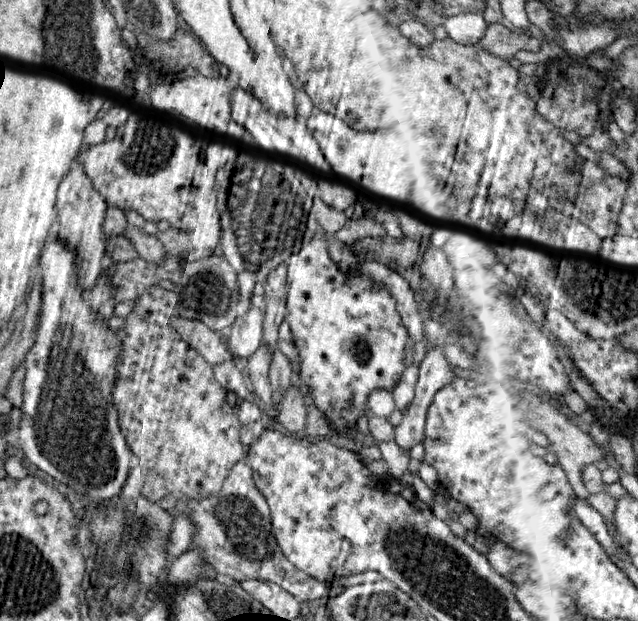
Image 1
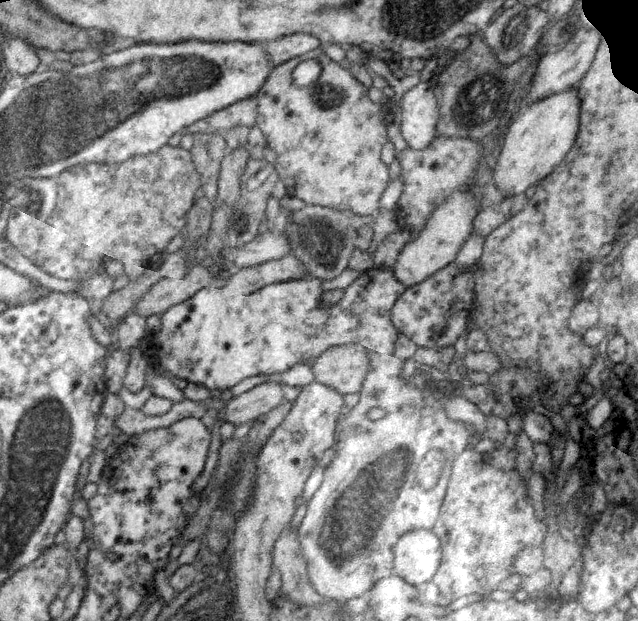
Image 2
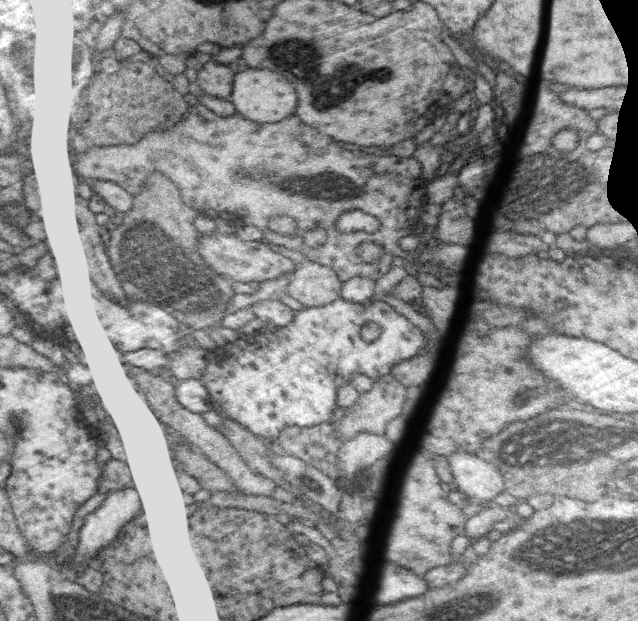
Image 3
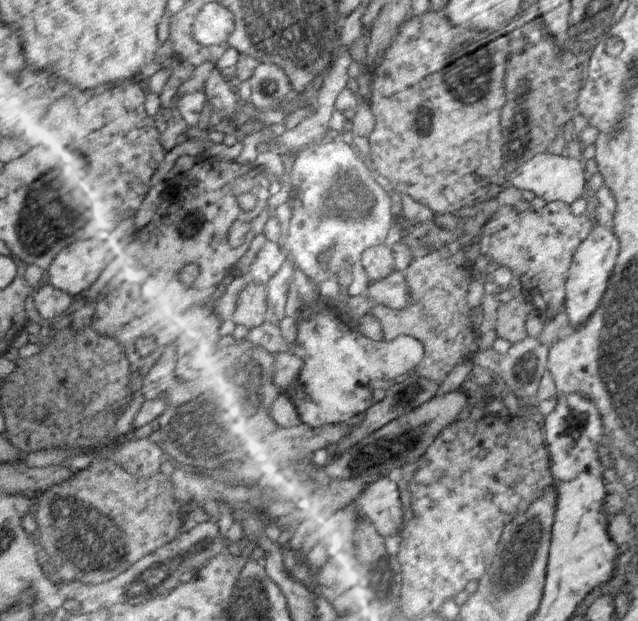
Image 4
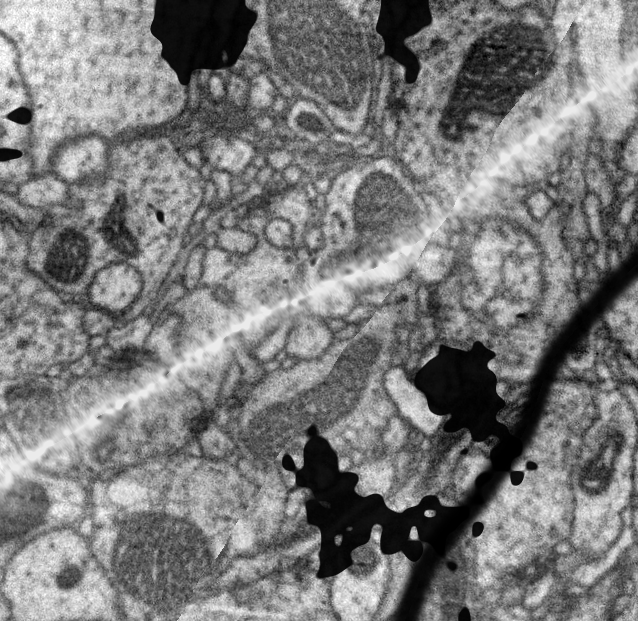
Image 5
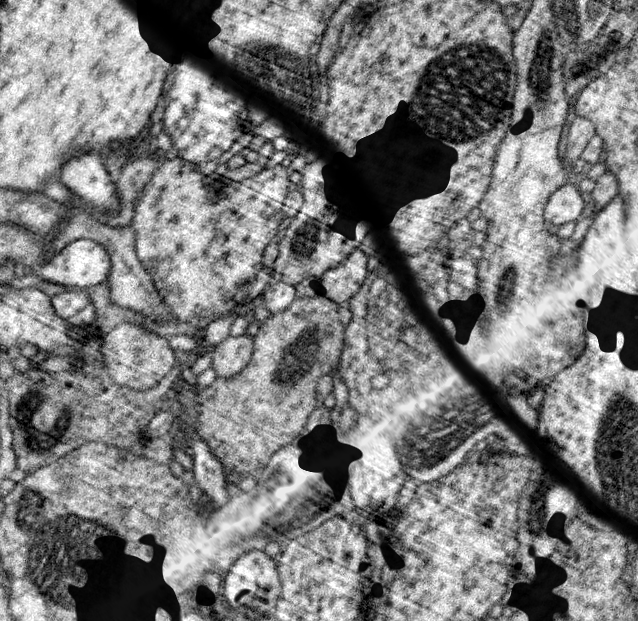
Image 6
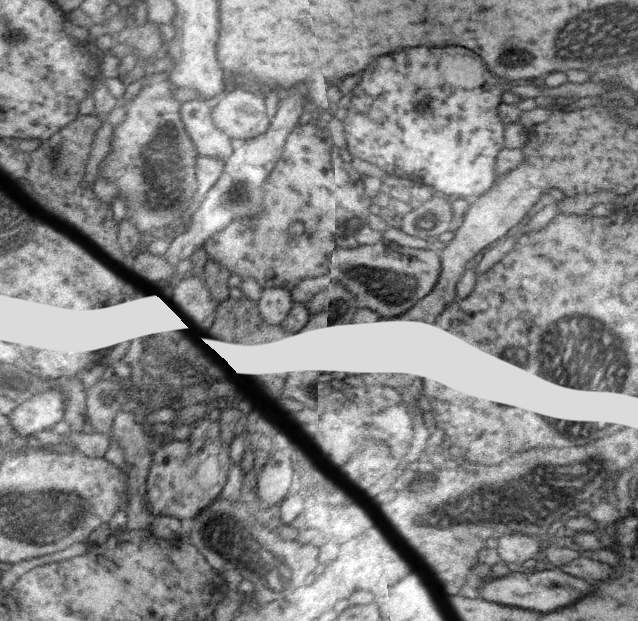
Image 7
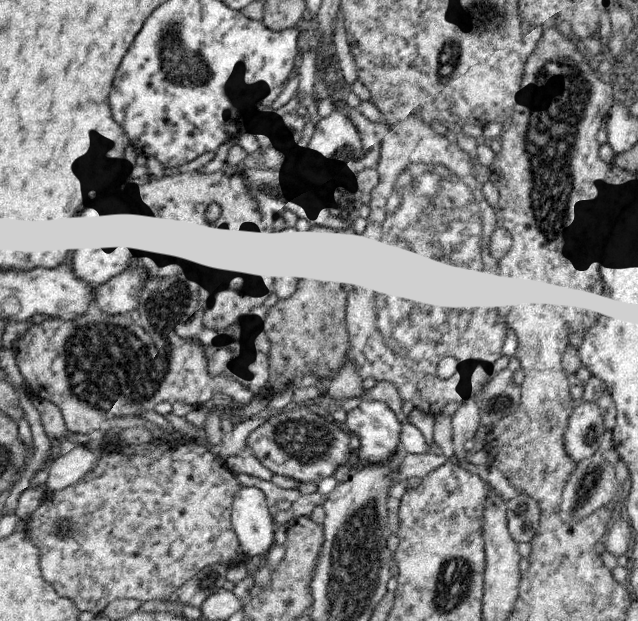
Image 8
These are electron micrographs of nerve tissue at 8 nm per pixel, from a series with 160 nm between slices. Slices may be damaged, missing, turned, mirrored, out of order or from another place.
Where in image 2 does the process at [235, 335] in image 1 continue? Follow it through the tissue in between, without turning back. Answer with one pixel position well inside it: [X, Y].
[273, 246]

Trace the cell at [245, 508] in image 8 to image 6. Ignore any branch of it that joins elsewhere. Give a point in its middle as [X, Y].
[252, 581]

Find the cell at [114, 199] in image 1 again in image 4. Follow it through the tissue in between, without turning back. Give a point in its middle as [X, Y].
[539, 247]

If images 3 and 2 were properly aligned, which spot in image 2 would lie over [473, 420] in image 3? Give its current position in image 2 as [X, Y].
[442, 147]

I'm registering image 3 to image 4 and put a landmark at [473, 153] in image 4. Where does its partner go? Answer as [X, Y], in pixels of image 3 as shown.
[463, 422]

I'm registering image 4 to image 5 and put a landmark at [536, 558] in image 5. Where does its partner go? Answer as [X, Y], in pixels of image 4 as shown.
[457, 608]

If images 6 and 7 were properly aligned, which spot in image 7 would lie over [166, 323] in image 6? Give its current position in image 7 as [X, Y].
[214, 207]

